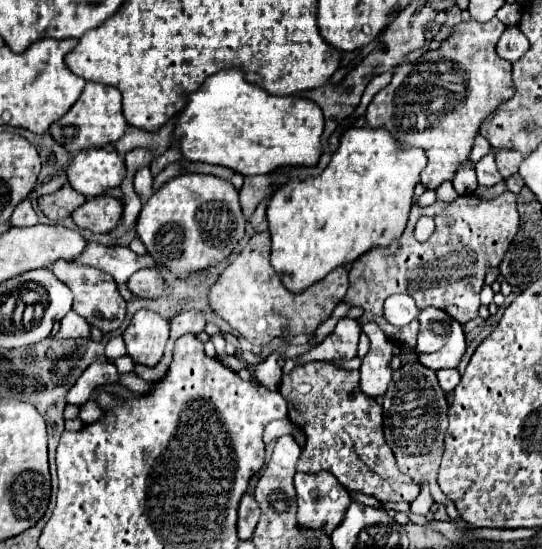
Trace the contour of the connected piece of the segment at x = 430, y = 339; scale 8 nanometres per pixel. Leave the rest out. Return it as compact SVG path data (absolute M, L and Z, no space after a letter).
M426 307L420 311L418 319L420 333L416 353L420 363L434 371L444 367L458 367L466 351L462 325L446 311L436 307Z

